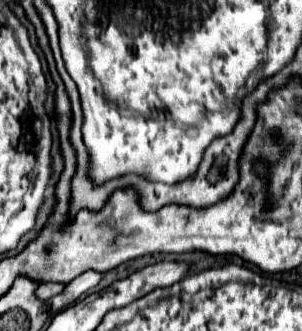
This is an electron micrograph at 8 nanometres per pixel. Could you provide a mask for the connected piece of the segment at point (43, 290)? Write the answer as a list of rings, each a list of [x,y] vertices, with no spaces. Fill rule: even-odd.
[[[44,283],[44,285],[40,285],[40,287],[38,287],[36,297],[38,297],[38,299],[42,299],[42,301],[48,301],[50,297],[58,295],[64,287],[66,287],[64,283]]]

